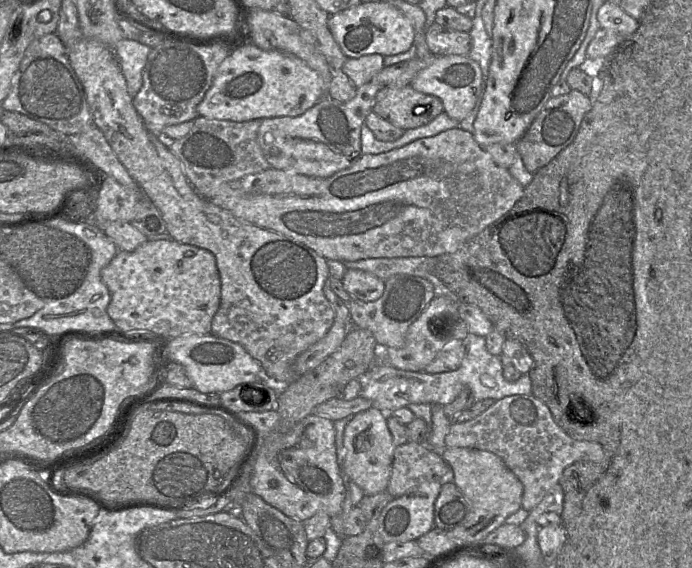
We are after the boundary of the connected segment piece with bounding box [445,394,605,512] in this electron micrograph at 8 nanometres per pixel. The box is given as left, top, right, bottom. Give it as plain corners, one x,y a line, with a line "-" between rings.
531,394
504,397
476,418
460,424
452,423
445,447
477,449
499,456
521,481
521,507
529,512
559,483
568,466
578,461
602,462
605,458
600,443
571,438
555,422
549,408

